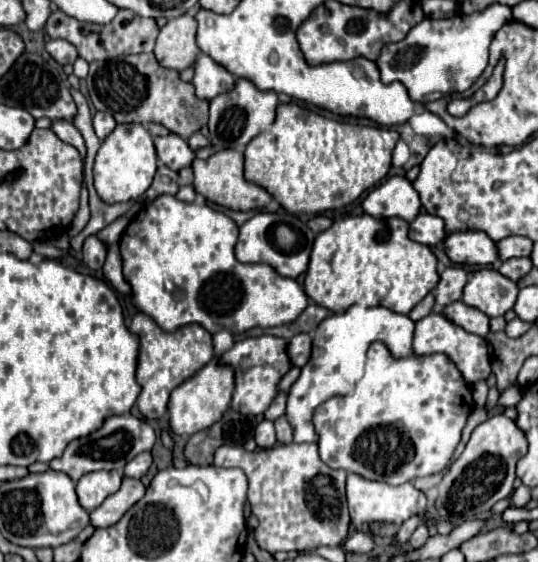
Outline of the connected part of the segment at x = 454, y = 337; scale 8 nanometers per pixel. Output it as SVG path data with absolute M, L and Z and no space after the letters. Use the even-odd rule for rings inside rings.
M432 311L424 319L416 321L414 331L414 353L416 355L432 355L432 353L446 353L456 367L462 371L464 379L468 383L476 383L480 379L486 379L490 375L490 357L488 357L488 345L484 337L478 337L474 333L464 331L462 327L454 325L444 313Z

